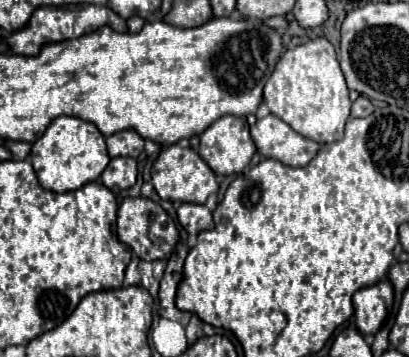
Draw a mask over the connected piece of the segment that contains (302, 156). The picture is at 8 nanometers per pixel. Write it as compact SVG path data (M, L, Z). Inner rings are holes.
M269 114L251 126L251 138L257 152L265 158L275 158L287 166L305 166L319 152L319 144L297 134L281 118Z

